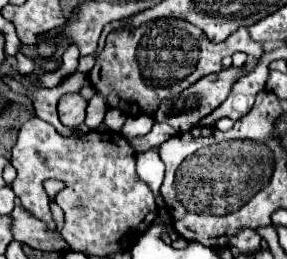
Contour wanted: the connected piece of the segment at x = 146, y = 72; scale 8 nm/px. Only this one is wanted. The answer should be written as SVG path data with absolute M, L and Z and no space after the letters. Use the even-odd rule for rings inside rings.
M163 17L139 27L125 27L109 33L95 67L89 71L89 81L97 93L107 97L107 91L111 89L111 93L121 97L129 115L151 113L161 99L181 93L191 83L199 81L199 77L219 73L223 69L221 59L237 51L259 59L263 55L263 43L251 41L247 27L237 29L223 43L211 43L205 33L189 21Z

